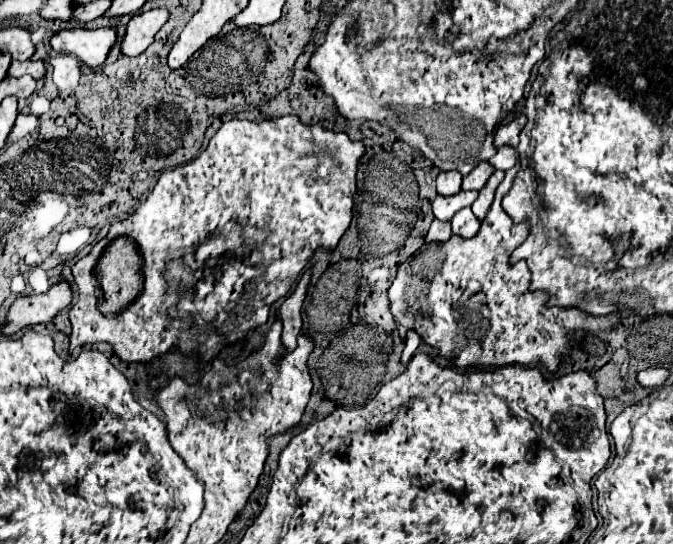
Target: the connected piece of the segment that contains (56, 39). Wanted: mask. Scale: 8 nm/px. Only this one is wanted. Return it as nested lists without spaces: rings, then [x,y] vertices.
[[[72,28],[72,30],[62,30],[54,34],[50,40],[56,52],[72,54],[92,68],[104,64],[114,42],[116,42],[114,28],[98,28],[98,30]]]

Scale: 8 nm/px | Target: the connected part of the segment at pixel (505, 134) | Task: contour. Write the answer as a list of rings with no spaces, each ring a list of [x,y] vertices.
[[[522,114],[522,116],[514,118],[510,124],[500,126],[496,130],[496,134],[494,134],[494,146],[496,148],[500,148],[500,146],[512,146],[512,148],[516,148],[518,146],[518,134],[524,128],[524,124],[526,124],[526,116]]]

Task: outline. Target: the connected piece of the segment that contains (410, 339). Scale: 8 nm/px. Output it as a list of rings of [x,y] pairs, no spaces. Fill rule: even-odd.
[[[410,330],[410,332],[408,332],[408,336],[406,336],[406,346],[404,346],[404,352],[402,352],[402,364],[408,364],[408,360],[414,356],[416,348],[420,346],[420,342],[422,342],[422,338],[420,338],[414,330]]]

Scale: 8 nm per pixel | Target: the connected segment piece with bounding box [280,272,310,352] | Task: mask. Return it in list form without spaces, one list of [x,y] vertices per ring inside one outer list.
[[[306,272],[302,276],[302,280],[296,286],[296,290],[280,306],[280,318],[282,318],[282,326],[284,326],[282,328],[282,346],[284,346],[284,352],[292,352],[296,348],[296,338],[298,338],[300,330],[302,330],[300,308],[302,308],[302,302],[306,298],[308,282],[310,282],[310,272]]]

